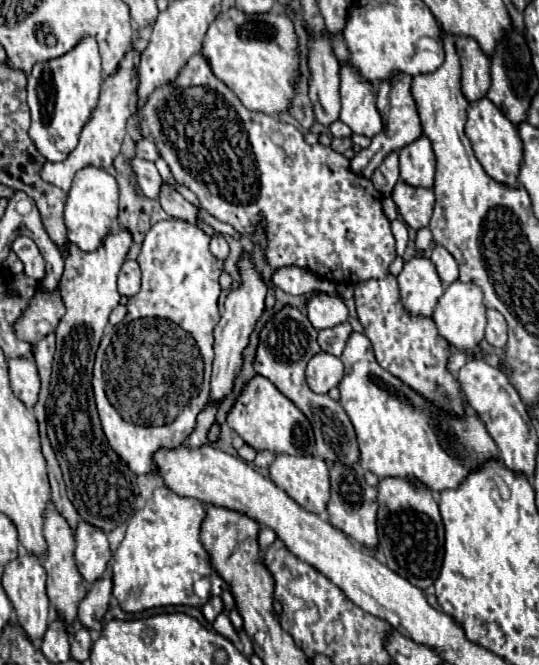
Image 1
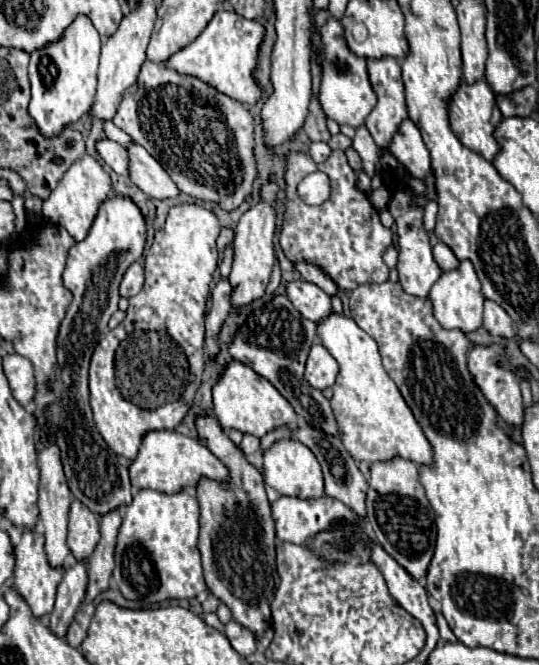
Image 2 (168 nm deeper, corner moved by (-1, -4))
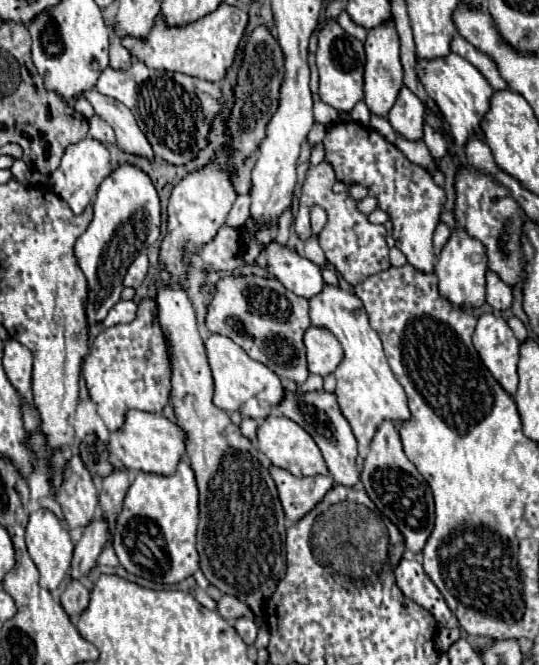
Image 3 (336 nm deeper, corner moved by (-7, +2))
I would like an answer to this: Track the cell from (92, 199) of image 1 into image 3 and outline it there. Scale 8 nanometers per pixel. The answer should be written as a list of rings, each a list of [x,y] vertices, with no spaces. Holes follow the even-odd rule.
[[[85,137],[65,149],[65,153],[61,157],[61,165],[51,173],[51,187],[61,199],[67,201],[71,211],[79,215],[93,201],[93,197],[95,197],[103,177],[107,177],[107,173],[111,173],[107,147],[93,137]]]

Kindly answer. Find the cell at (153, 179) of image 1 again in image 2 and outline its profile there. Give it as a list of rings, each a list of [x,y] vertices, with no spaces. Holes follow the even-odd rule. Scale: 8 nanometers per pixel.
[[[103,139],[103,141],[97,141],[97,151],[117,175],[129,177],[129,153],[125,147],[121,147],[111,139]]]

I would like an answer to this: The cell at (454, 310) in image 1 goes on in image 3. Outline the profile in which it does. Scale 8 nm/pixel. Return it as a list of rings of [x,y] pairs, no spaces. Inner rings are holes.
[[[455,227],[441,249],[441,255],[435,263],[435,273],[439,277],[439,293],[447,297],[453,305],[473,309],[485,303],[485,271],[487,271],[487,255],[485,245],[479,239],[467,235],[465,229]]]

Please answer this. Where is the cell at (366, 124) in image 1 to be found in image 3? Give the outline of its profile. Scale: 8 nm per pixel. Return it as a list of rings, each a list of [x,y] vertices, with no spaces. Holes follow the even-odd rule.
[[[329,21],[317,35],[315,61],[319,69],[319,95],[321,101],[337,111],[349,113],[357,101],[363,99],[363,43],[345,33],[337,21]]]

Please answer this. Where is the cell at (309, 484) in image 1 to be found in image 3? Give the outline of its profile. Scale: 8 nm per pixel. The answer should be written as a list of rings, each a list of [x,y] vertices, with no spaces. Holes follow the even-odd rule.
[[[269,415],[263,421],[263,425],[259,425],[257,437],[259,437],[259,451],[263,451],[275,467],[287,469],[289,473],[297,477],[307,477],[307,475],[317,475],[317,473],[329,475],[323,455],[319,453],[319,447],[315,445],[315,441],[311,441],[311,435],[303,427],[295,425],[295,421],[291,421],[289,417]]]

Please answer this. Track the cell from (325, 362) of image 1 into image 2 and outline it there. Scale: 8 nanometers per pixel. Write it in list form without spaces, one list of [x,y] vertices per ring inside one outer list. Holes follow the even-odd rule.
[[[313,345],[307,359],[305,379],[313,389],[327,389],[333,387],[339,373],[339,363],[333,359],[333,355],[323,345]]]

